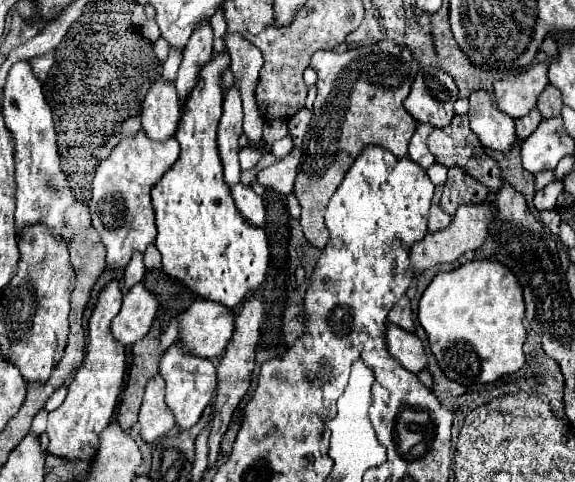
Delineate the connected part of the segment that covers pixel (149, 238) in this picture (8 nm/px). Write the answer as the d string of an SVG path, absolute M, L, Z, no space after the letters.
M142 129L134 137L124 137L108 159L104 159L92 179L92 201L98 205L90 209L92 225L98 229L106 245L106 267L126 267L132 251L144 251L156 239L156 213L150 199L150 189L178 159L180 147L174 137L166 141L150 139Z

